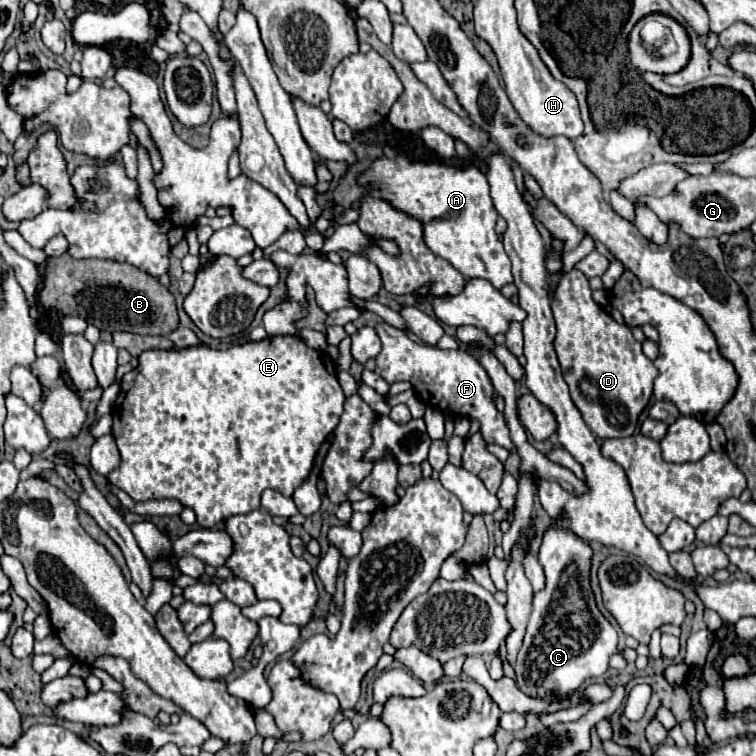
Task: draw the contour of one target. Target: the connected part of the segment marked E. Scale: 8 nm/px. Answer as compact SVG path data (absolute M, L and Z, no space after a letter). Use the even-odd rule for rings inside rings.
M268 336L260 342L248 342L240 346L232 346L228 350L214 350L208 346L194 346L184 350L146 350L138 358L138 368L128 372L120 386L120 396L112 408L114 416L114 428L112 434L116 438L122 462L120 466L108 474L110 484L118 486L126 494L130 494L134 500L162 500L162 498L176 498L184 506L194 508L198 516L198 524L202 528L216 528L222 520L236 516L236 514L248 514L252 510L260 508L260 494L266 488L274 488L284 496L292 496L292 492L310 476L314 456L326 436L338 426L342 406L344 406L344 392L336 378L336 366L328 352L314 350L304 344L300 336Z

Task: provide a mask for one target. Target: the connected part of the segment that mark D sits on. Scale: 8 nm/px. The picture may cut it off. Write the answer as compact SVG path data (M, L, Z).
M570 270L562 274L560 282L552 294L552 314L556 320L554 350L562 366L562 376L570 388L570 398L580 410L584 422L598 438L628 438L638 430L638 418L652 398L652 382L658 374L652 360L642 352L642 344L632 336L630 328L618 324L610 314L606 314L594 300L588 286L588 278L580 270Z

